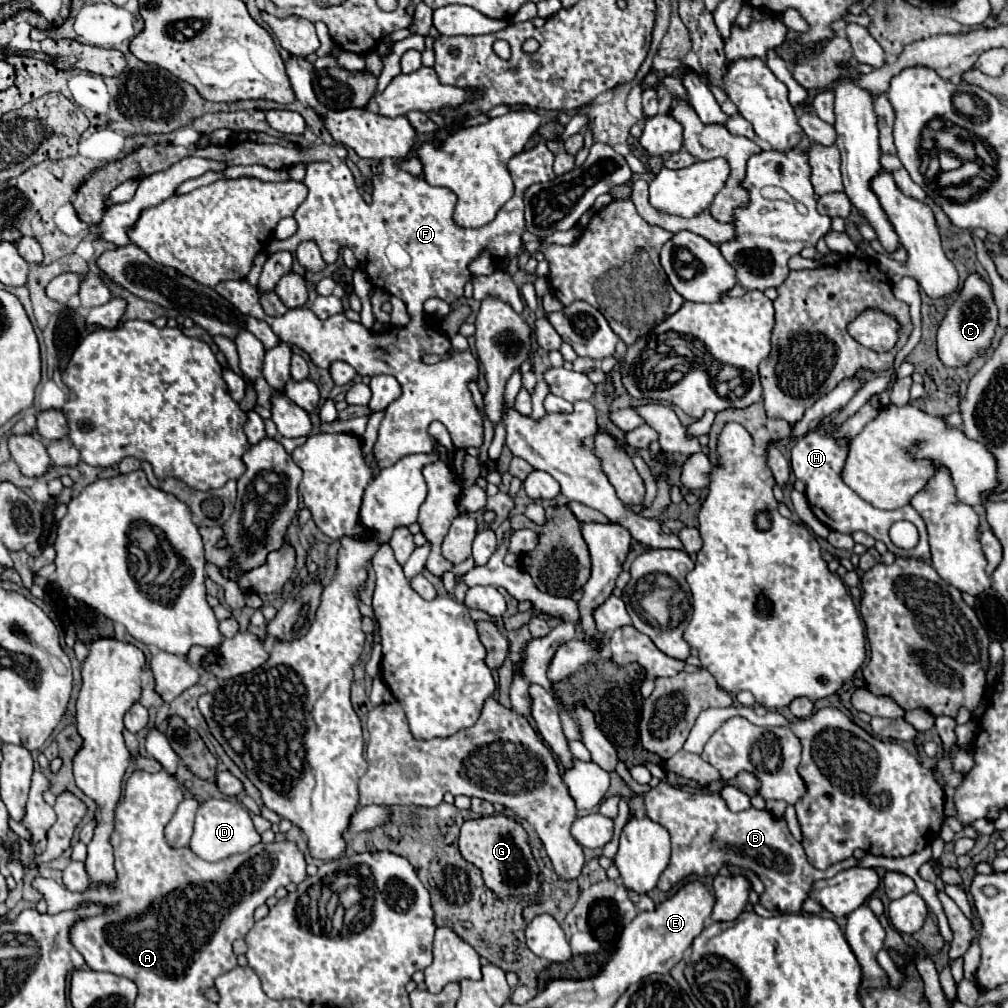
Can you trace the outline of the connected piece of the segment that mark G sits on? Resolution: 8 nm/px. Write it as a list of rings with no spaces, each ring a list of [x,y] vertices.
[[[494,814],[464,822],[460,830],[460,852],[468,862],[476,864],[482,870],[486,886],[494,890],[500,898],[508,898],[512,894],[526,896],[538,892],[540,888],[540,870],[536,860],[532,858],[526,830],[508,816]]]

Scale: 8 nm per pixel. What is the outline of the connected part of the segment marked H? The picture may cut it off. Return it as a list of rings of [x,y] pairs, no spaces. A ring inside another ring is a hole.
[[[866,402],[854,416],[846,418],[834,432],[830,432],[834,428],[834,422],[822,422],[816,430],[810,430],[808,434],[804,434],[800,440],[796,440],[794,448],[792,448],[792,470],[796,474],[796,478],[800,478],[806,486],[806,498],[810,504],[810,510],[816,514],[816,518],[826,524],[828,528],[842,532],[842,534],[854,534],[858,530],[870,534],[876,540],[882,540],[888,550],[896,556],[904,556],[904,558],[922,558],[922,560],[930,560],[930,546],[928,546],[928,534],[926,534],[926,524],[922,520],[922,516],[912,508],[912,506],[904,506],[898,510],[880,510],[874,508],[872,504],[868,504],[866,500],[862,500],[854,490],[850,490],[844,480],[842,480],[842,470],[844,470],[844,462],[848,456],[848,448],[854,436],[858,436],[862,432],[862,428],[874,420],[878,416],[878,410]],[[838,440],[846,440],[844,446],[838,444]],[[898,520],[908,520],[912,522],[918,532],[920,532],[920,542],[918,546],[914,546],[912,550],[902,550],[898,546],[892,544],[892,540],[888,538],[888,530],[894,522]]]

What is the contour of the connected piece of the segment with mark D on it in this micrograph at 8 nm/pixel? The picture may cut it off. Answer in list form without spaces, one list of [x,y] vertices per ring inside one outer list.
[[[206,800],[200,804],[194,822],[194,834],[190,838],[190,850],[208,862],[224,860],[232,854],[240,854],[250,850],[260,842],[260,834],[254,830],[252,818],[248,810],[230,800]]]

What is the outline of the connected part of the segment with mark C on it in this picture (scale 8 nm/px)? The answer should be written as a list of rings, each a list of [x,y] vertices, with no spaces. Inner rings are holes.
[[[978,274],[968,276],[968,280],[964,282],[964,288],[960,290],[954,304],[948,308],[948,314],[938,328],[938,356],[940,356],[940,360],[946,366],[968,364],[974,356],[982,354],[990,346],[994,330],[996,330],[996,322],[998,322],[998,308],[994,304],[988,284]]]

